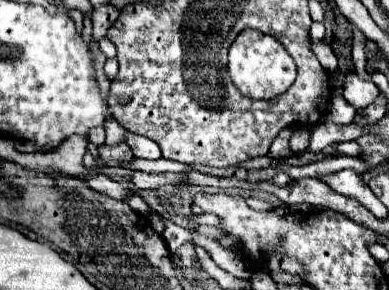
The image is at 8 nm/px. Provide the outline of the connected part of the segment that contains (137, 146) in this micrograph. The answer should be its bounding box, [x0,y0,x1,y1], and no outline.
[125,132,161,160]

